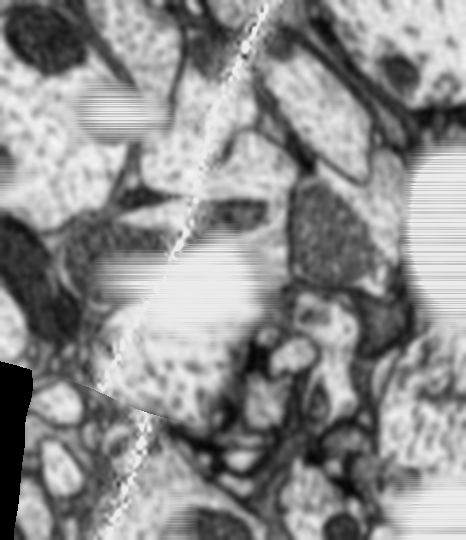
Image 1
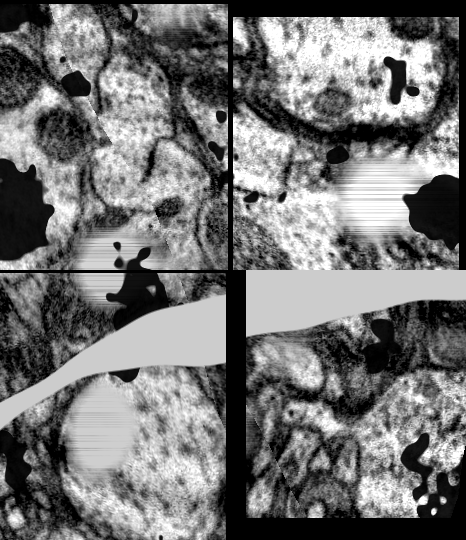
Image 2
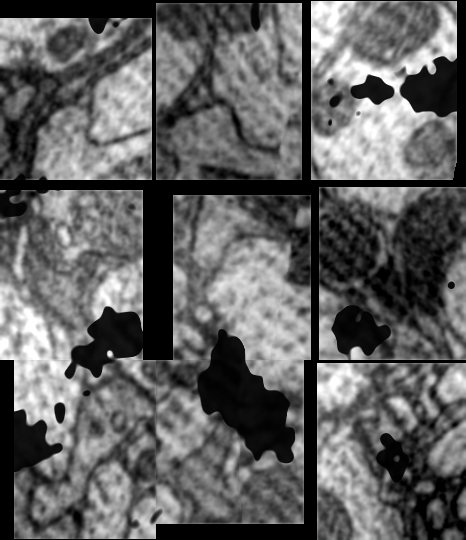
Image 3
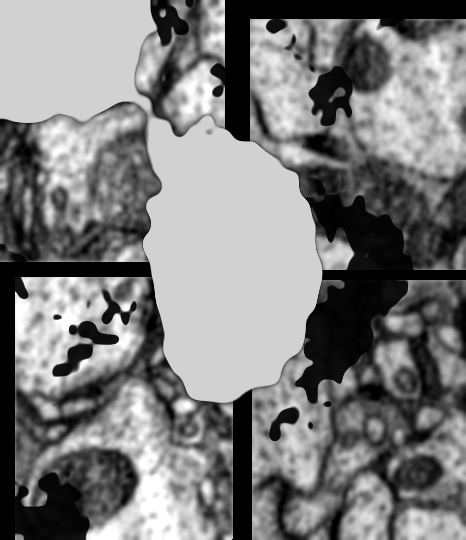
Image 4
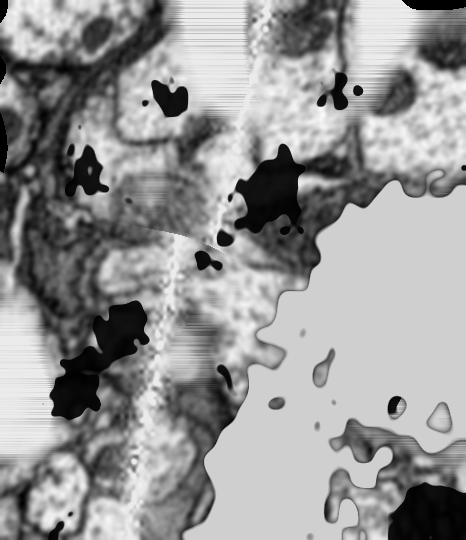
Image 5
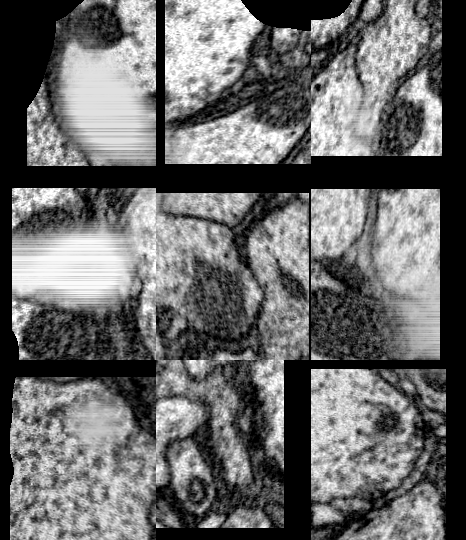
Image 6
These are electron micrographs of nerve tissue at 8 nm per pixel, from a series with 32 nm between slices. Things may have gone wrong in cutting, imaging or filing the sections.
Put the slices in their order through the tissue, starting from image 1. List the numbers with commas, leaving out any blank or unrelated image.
1, 3, 5, 4, 2, 6

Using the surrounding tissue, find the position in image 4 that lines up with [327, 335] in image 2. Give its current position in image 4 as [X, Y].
[110, 227]

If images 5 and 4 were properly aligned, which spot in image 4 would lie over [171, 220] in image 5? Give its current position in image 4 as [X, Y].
[148, 183]

